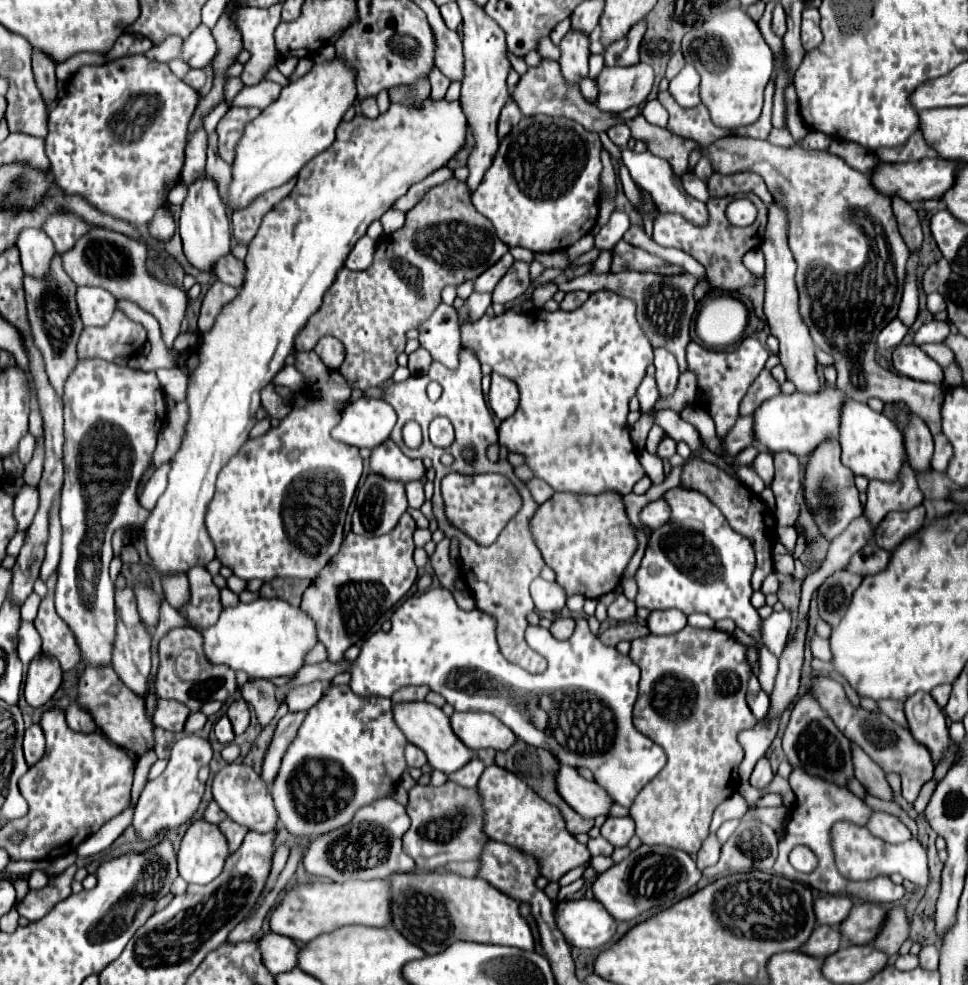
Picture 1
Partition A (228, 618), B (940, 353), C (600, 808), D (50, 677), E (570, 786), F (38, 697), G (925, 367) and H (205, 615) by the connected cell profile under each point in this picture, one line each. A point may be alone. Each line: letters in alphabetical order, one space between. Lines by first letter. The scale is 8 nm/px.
A
B
C E
D F
G
H

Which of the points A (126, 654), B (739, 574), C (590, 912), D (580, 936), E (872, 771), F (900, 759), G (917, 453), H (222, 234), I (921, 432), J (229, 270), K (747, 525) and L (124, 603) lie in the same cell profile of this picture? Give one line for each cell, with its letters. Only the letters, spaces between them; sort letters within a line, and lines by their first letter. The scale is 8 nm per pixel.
A L
B
C D
E
F
G I
H
J
K

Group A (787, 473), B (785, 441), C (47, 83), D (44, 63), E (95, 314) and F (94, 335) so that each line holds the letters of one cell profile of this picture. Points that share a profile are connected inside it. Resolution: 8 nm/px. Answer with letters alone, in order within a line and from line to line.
A
B
C D
E
F

